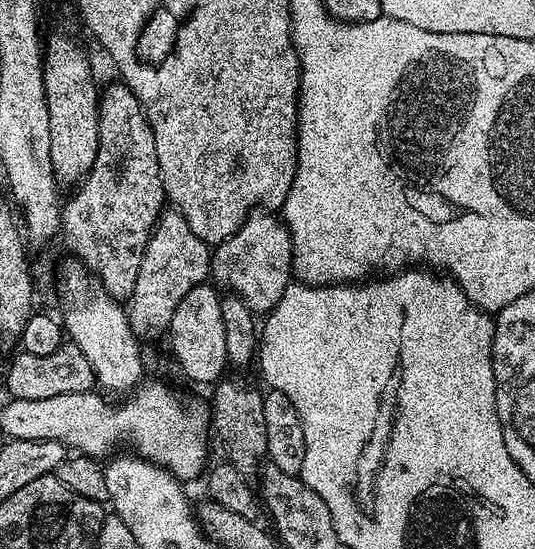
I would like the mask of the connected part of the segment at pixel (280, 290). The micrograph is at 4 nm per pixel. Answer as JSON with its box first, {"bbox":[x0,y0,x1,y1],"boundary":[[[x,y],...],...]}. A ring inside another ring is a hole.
{"bbox":[210,212,294,316],"boundary":[[[264,212],[249,214],[248,219],[238,228],[238,232],[234,232],[234,236],[230,236],[212,250],[210,278],[221,291],[232,296],[239,296],[257,315],[264,316],[269,310],[273,310],[278,300],[282,300],[294,275],[292,273],[292,241],[287,224],[277,215],[275,218],[272,214],[260,213]]]}

